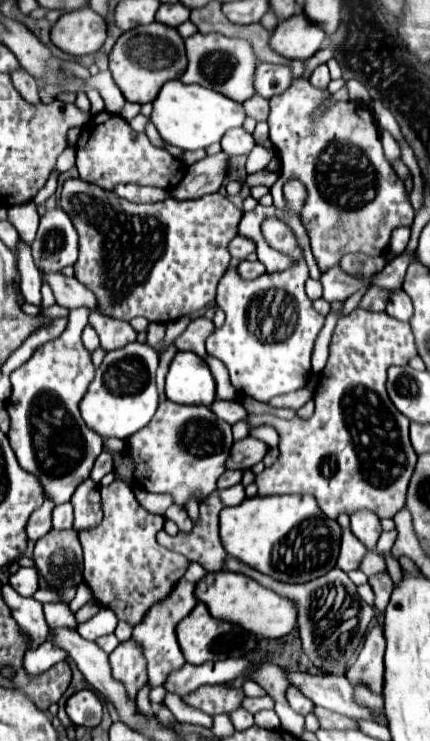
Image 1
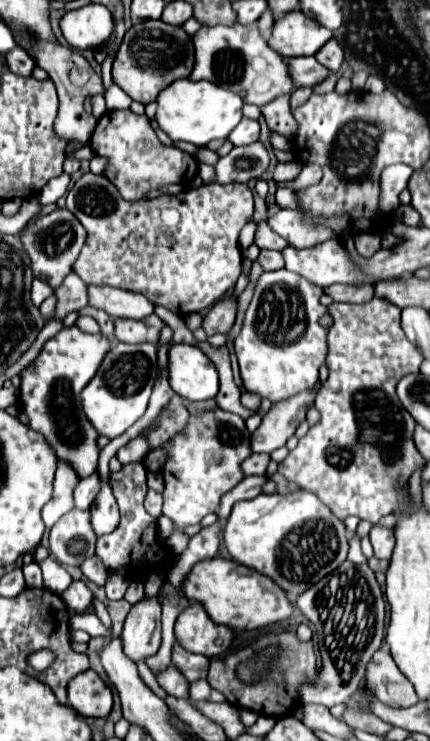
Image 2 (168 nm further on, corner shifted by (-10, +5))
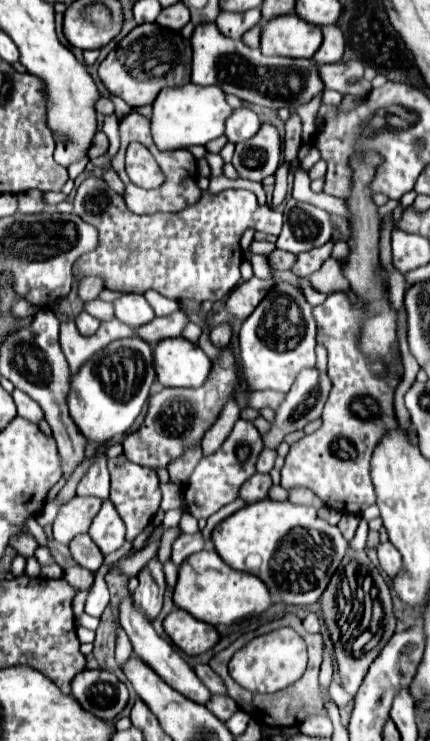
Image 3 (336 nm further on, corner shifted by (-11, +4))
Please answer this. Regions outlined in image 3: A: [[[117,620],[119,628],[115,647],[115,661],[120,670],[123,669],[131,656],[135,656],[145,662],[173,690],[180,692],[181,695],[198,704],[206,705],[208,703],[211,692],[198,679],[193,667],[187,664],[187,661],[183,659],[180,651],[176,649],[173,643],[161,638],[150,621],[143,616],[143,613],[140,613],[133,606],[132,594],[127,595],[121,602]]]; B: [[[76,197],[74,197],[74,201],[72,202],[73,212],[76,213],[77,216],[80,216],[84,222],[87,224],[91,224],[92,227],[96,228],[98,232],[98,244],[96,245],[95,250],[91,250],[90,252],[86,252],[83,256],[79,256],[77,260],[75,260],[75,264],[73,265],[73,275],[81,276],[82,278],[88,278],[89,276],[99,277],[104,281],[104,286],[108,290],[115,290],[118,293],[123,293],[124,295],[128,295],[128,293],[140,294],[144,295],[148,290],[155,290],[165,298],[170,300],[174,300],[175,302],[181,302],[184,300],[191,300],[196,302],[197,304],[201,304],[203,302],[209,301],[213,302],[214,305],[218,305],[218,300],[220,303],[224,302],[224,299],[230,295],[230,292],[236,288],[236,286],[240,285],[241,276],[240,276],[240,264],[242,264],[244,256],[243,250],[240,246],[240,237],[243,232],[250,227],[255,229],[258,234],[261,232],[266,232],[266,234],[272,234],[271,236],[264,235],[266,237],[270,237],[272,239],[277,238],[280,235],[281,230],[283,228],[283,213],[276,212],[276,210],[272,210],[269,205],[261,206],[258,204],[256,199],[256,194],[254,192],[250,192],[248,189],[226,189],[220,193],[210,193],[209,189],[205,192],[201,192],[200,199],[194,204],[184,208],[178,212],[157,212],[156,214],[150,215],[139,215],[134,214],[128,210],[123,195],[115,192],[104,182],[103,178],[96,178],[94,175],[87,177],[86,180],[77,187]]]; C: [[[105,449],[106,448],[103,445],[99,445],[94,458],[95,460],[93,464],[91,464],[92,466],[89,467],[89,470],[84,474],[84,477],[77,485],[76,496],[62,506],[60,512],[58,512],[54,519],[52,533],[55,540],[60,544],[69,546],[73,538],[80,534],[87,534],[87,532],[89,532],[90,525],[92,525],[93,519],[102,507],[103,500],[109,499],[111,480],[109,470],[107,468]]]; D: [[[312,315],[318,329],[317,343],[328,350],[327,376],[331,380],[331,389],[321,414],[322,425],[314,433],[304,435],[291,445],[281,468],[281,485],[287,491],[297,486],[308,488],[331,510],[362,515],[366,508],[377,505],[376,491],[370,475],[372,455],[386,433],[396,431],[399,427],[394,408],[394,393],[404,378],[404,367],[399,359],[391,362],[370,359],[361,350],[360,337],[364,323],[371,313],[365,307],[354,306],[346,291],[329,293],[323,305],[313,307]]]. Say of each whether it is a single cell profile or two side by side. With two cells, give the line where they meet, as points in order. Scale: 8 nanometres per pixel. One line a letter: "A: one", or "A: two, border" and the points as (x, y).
A: two, border (119, 628), (129, 639), (133, 655)
B: one
C: two, border (76, 495), (94, 495), (102, 501)
D: one

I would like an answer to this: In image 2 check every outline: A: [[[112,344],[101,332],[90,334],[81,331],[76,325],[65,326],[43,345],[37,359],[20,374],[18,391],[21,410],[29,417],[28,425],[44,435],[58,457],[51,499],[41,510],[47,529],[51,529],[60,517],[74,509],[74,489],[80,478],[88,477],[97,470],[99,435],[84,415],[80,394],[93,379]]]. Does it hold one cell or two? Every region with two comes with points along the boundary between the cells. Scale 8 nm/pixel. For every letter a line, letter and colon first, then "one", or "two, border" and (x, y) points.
A: two, border (58, 459), (65, 460), (77, 472), (79, 478)

